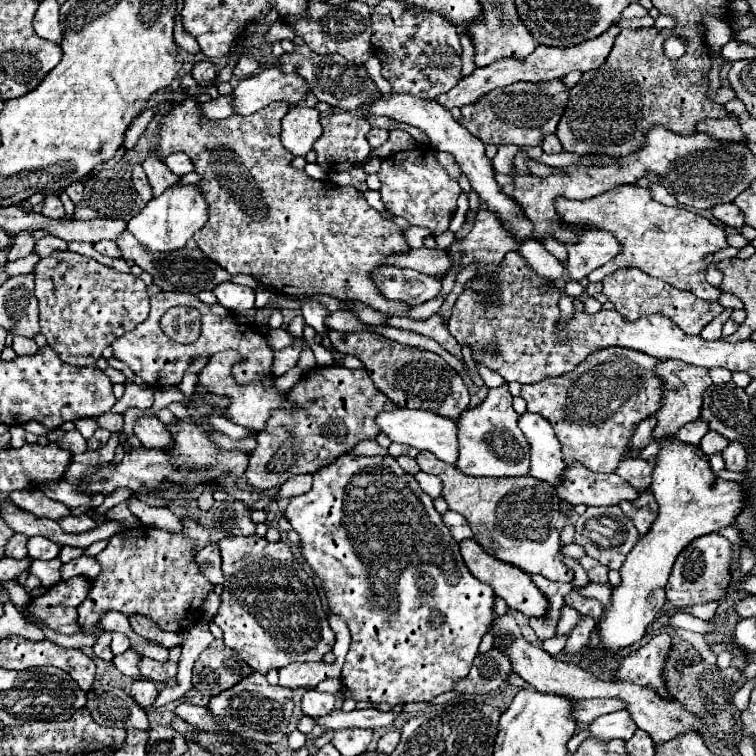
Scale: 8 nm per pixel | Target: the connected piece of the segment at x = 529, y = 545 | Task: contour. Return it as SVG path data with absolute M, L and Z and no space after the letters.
M420 451L416 457L420 469L424 473L432 473L438 475L442 479L442 497L446 499L448 507L460 515L466 517L468 525L474 531L474 539L484 547L486 553L490 553L492 557L498 557L500 561L512 563L528 573L540 573L550 581L572 581L574 573L562 565L562 561L558 559L558 551L560 551L560 535L556 531L556 521L560 517L560 499L556 497L556 491L550 483L534 479L530 475L526 477L470 477L460 473L460 469L456 465L448 465L444 461L440 461L434 453L428 451Z

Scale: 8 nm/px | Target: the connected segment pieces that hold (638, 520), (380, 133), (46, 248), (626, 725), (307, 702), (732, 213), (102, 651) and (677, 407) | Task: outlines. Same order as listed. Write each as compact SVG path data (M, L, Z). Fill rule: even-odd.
M640 489L638 491L638 499L634 501L622 501L620 509L634 521L636 529L640 529L640 535L646 535L650 525L654 523L656 515L658 515L658 505L654 501L652 489Z
M372 127L370 133L368 133L368 143L370 143L372 149L382 147L386 143L386 139L388 139L388 129L376 129L376 127Z
M44 235L44 237L40 237L38 241L36 241L36 253L38 255L50 255L50 253L54 253L54 251L65 251L68 249L67 242L62 241L62 239L56 239L56 237L52 237L52 235Z
M616 711L608 715L596 717L588 727L588 737L598 741L614 741L614 739L632 739L636 731L636 725L632 723L632 717L626 711Z
M308 689L302 695L302 711L310 717L328 715L332 709L334 709L334 695L332 693L320 693L320 691Z
M722 203L722 205L712 207L712 215L718 221L722 221L724 225L730 225L730 227L742 227L744 225L742 211L734 203Z
M102 631L102 633L100 633L100 637L98 637L96 645L92 647L96 657L106 659L106 661L110 661L110 659L114 657L114 655L112 655L112 651L110 651L110 637L112 637L112 633L110 633L110 631Z
M662 359L654 367L654 375L662 381L662 407L656 411L658 425L654 429L654 439L656 439L656 437L660 437L660 433L674 433L680 427L684 427L686 423L696 421L700 417L702 395L704 395L704 389L708 389L712 385L712 379L710 379L706 367L688 365L680 359Z

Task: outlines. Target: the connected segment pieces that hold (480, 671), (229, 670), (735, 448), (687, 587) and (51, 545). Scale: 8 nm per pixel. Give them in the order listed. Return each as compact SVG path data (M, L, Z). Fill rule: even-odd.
M492 647L488 653L478 653L470 673L464 681L456 683L456 691L484 695L496 691L502 683L506 683L508 675L512 675L512 663L506 653Z
M216 639L208 649L204 649L194 663L192 685L200 695L214 697L220 691L234 687L238 681L252 673L252 669L240 659L236 651Z
M730 441L728 447L722 451L728 471L742 471L746 465L746 449L740 441Z
M708 533L694 539L676 557L676 563L672 567L672 573L666 585L666 599L676 607L690 607L690 605L722 599L726 595L726 589L732 583L730 555L732 555L732 543L718 533Z
M32 537L28 539L28 555L32 559L54 559L58 557L60 545L54 541L48 541L46 537Z

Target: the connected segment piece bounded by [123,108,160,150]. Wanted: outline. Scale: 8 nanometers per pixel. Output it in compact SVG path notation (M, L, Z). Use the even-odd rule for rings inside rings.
M151 108L145 110L134 120L125 133L123 146L126 150L130 150L134 147L134 145L136 145L140 135L145 131L150 121L159 114L160 111L158 109Z

